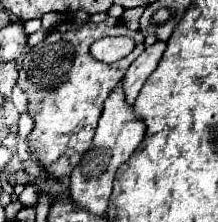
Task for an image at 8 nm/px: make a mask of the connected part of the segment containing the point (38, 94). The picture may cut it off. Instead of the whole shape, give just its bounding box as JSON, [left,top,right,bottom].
[17,17,145,181]

